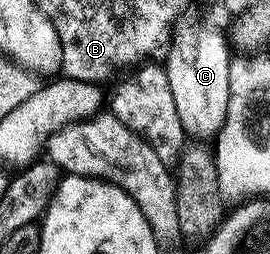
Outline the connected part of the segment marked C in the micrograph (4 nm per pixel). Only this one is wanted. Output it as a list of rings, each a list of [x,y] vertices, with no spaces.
[[[202,30],[177,42],[165,59],[164,69],[172,88],[172,100],[176,100],[180,124],[184,124],[191,139],[217,139],[228,112],[228,68],[232,50],[227,35],[223,31],[221,34],[218,30]]]

